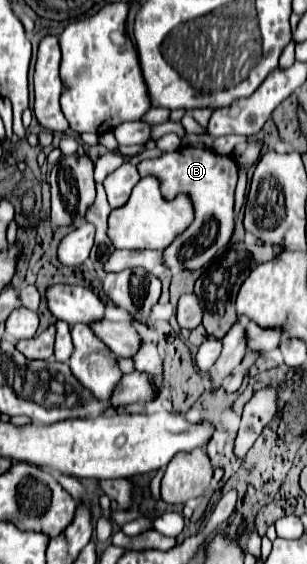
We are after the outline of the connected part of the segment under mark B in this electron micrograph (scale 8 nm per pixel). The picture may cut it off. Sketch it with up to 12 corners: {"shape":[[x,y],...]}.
{"shape":[[181,147],[139,163],[173,199],[189,193],[195,221],[165,265],[199,269],[233,233],[237,165]]}

